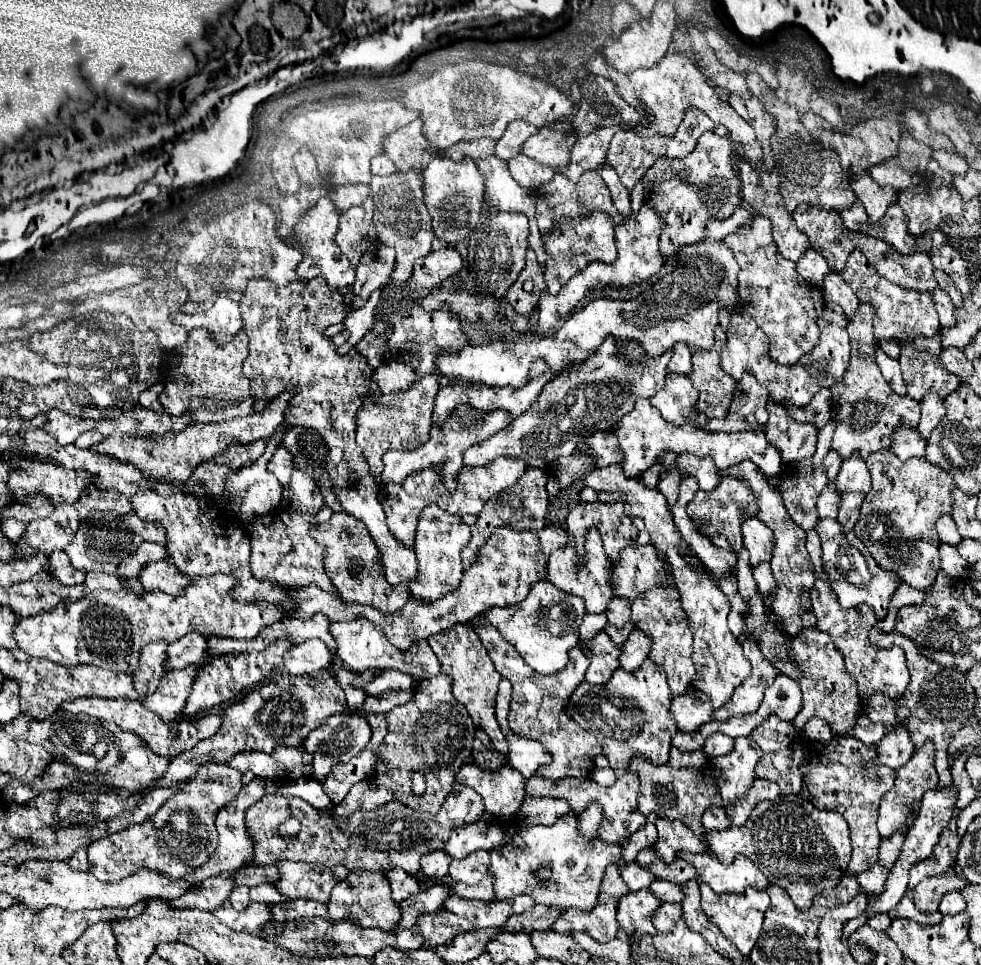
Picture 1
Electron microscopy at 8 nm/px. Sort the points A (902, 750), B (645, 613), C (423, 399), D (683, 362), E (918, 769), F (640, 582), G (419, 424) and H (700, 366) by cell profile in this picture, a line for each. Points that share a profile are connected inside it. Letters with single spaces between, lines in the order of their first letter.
A
B
C G
D
E
F
H

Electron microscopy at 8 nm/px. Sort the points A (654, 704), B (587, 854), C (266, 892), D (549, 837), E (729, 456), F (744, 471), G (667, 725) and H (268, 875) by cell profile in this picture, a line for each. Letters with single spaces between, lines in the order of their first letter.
A G
B D
C
E
F
H

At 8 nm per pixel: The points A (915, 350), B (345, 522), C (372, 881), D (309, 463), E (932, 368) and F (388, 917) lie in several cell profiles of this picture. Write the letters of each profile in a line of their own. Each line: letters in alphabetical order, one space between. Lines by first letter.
A E
B
C F
D

